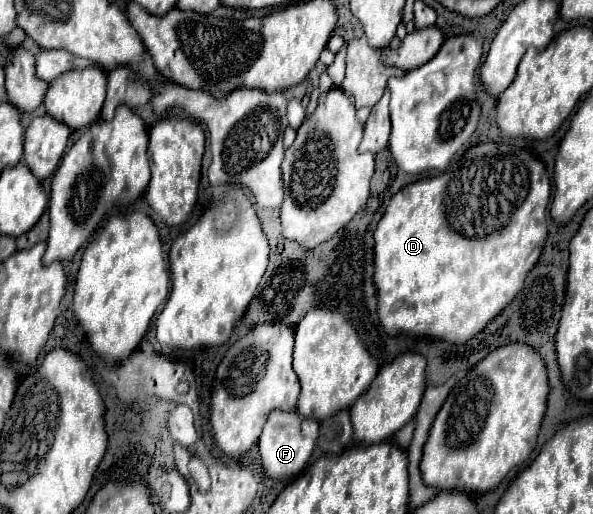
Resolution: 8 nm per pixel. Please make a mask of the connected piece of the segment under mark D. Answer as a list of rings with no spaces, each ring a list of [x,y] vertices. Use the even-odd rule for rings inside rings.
[[[507,143],[475,145],[445,173],[415,181],[397,191],[375,231],[373,281],[383,329],[389,335],[433,337],[457,345],[483,333],[523,289],[527,273],[543,251],[549,197],[551,185],[545,165],[527,149]]]

